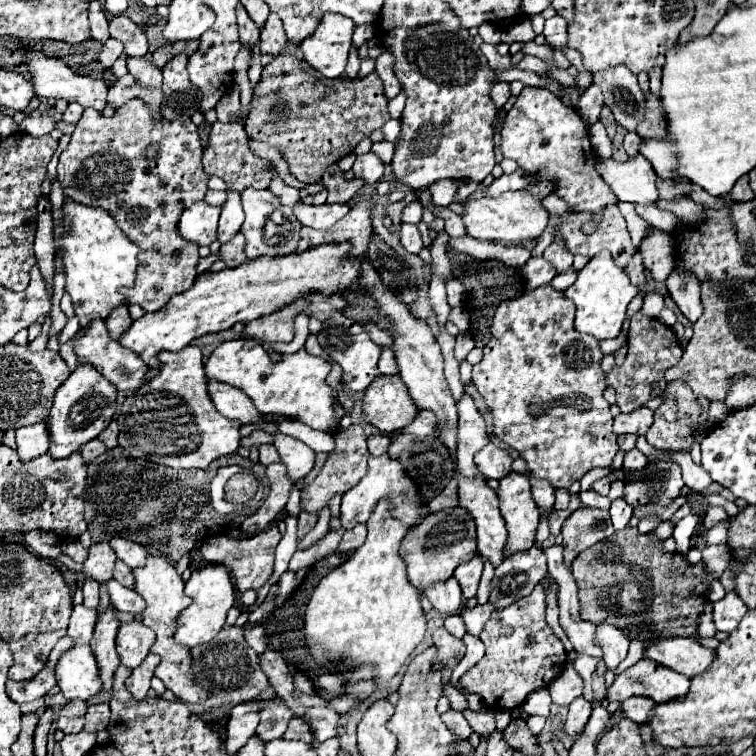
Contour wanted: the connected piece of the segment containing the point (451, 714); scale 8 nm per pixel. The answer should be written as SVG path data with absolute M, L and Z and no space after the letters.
M449 710L449 712L441 714L441 720L445 722L445 726L447 726L455 736L465 738L465 740L471 736L471 728L469 728L469 724L467 724L467 720L463 718L463 714L461 714L461 712Z

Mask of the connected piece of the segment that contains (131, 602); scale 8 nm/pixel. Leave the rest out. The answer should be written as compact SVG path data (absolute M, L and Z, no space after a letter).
M115 578L105 582L105 586L107 586L109 598L111 598L111 606L115 606L117 610L139 614L145 608L145 600L135 590L121 586Z

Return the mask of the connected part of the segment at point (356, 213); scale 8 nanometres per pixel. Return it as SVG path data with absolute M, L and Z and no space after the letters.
M371 202L355 204L345 218L341 218L335 226L327 230L305 228L305 238L311 246L323 244L351 244L349 256L357 258L367 252L367 244L371 238Z

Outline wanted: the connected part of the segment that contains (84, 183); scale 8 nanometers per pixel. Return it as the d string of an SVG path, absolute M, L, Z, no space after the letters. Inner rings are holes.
M139 98L129 100L123 104L115 116L105 118L97 110L87 108L81 116L81 120L75 126L75 132L71 134L71 140L67 148L59 156L59 168L57 178L69 198L75 202L87 204L87 206L101 206L107 210L117 226L125 232L125 236L139 246L139 266L137 266L137 278L129 290L123 290L129 304L139 304L145 312L161 310L171 296L181 294L189 290L189 286L197 278L197 262L199 262L199 246L193 246L191 242L185 242L177 230L177 222L185 208L189 208L193 202L203 200L207 192L207 180L201 166L201 154L203 146L197 134L197 126L191 122L189 116L165 120L159 122L151 120L151 114L147 110L147 104Z

